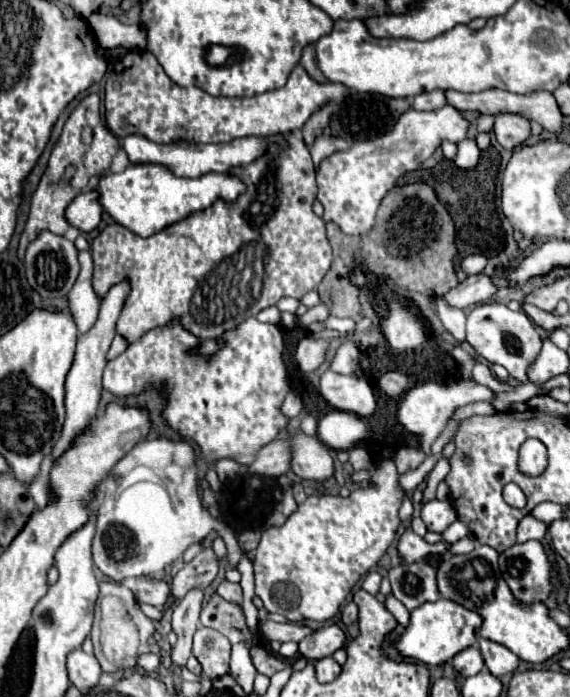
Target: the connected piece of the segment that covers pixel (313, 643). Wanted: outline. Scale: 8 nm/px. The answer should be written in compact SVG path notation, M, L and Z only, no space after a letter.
M327 625L307 635L299 643L299 653L305 659L323 659L323 657L333 655L337 649L341 649L345 641L347 637L339 625Z

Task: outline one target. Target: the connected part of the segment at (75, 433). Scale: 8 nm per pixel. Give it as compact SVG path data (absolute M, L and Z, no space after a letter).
M123 279L121 283L113 285L107 295L101 299L101 309L99 309L99 317L97 317L97 323L83 335L79 335L77 339L77 353L75 353L75 361L67 373L67 379L65 379L65 409L67 409L67 419L65 419L65 425L63 425L63 435L61 439L57 441L57 445L53 447L53 461L57 461L69 447L71 443L91 425L91 421L97 417L97 411L99 411L99 401L101 401L101 375L103 375L103 369L107 365L107 351L109 351L109 345L115 337L115 323L119 319L119 313L123 309L123 303L127 299L131 291L131 285L127 279Z

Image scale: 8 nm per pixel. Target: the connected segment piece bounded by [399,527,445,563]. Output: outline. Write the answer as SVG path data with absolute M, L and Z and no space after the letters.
M411 527L405 529L405 533L399 539L399 555L403 561L413 563L425 559L429 553L445 553L445 543L441 541L439 545L429 545L423 537L419 537Z

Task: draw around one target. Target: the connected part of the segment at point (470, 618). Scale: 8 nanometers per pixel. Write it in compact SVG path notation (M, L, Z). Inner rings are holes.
M439 599L439 601L427 603L427 605L419 605L419 609L413 609L409 625L405 627L403 635L393 645L401 657L419 661L427 667L433 667L433 665L439 665L443 661L453 659L463 649L471 647L477 639L475 629L481 623L483 623L483 619L475 611L469 611L453 601Z

